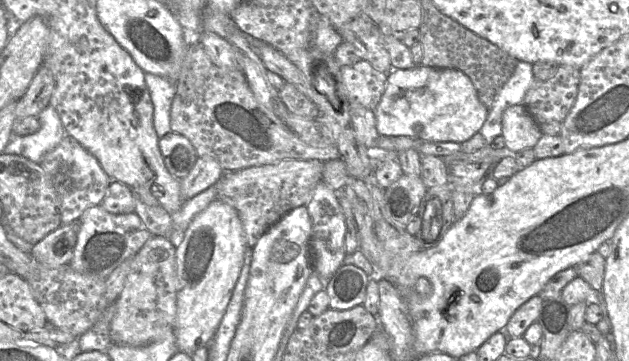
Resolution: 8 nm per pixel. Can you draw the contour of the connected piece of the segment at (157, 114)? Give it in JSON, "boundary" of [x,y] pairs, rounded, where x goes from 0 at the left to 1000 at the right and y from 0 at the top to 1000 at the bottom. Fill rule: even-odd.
{"boundary":[[[231,199],[231,227],[245,296],[245,357],[251,380],[256,382],[272,366],[270,307],[280,255],[278,227],[234,199]]]}

